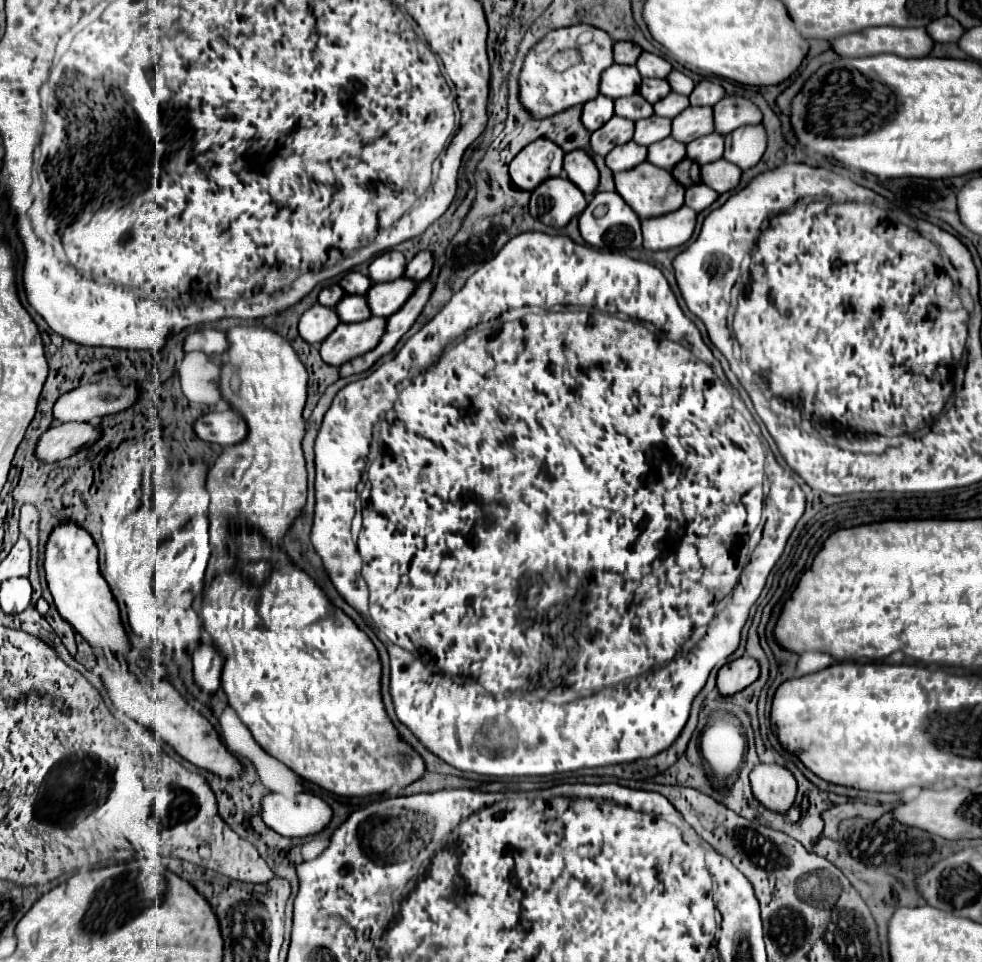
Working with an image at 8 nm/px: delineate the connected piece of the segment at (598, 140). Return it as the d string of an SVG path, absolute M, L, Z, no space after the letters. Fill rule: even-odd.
M611 117L601 129L591 133L591 149L593 153L605 157L617 145L625 145L633 137L635 123L623 117Z

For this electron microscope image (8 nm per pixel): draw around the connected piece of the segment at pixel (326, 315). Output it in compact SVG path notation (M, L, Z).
M315 303L313 307L309 307L301 315L301 319L299 319L299 335L307 343L321 343L337 325L339 325L339 317L337 317L335 309Z

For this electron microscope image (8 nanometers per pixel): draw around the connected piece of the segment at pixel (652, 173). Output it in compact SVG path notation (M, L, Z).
M641 163L639 167L633 167L633 171L621 171L615 175L615 185L617 193L625 199L625 203L637 213L637 217L651 219L651 217L661 217L671 211L677 211L683 205L683 195L685 187L673 179L673 175L665 169L659 169L651 163Z

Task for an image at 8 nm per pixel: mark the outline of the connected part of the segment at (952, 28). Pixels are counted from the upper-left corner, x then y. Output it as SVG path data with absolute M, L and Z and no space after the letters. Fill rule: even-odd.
M945 15L941 19L935 19L933 23L929 23L929 27L925 27L927 35L933 39L933 41L939 41L939 43L949 43L949 41L957 41L957 37L965 31L953 17Z

